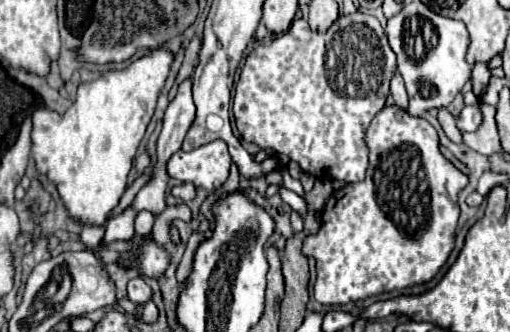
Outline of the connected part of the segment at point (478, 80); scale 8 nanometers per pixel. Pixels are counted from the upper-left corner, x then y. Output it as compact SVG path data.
M476 63L474 71L472 71L472 91L480 97L488 85L490 79L490 67L488 63Z

